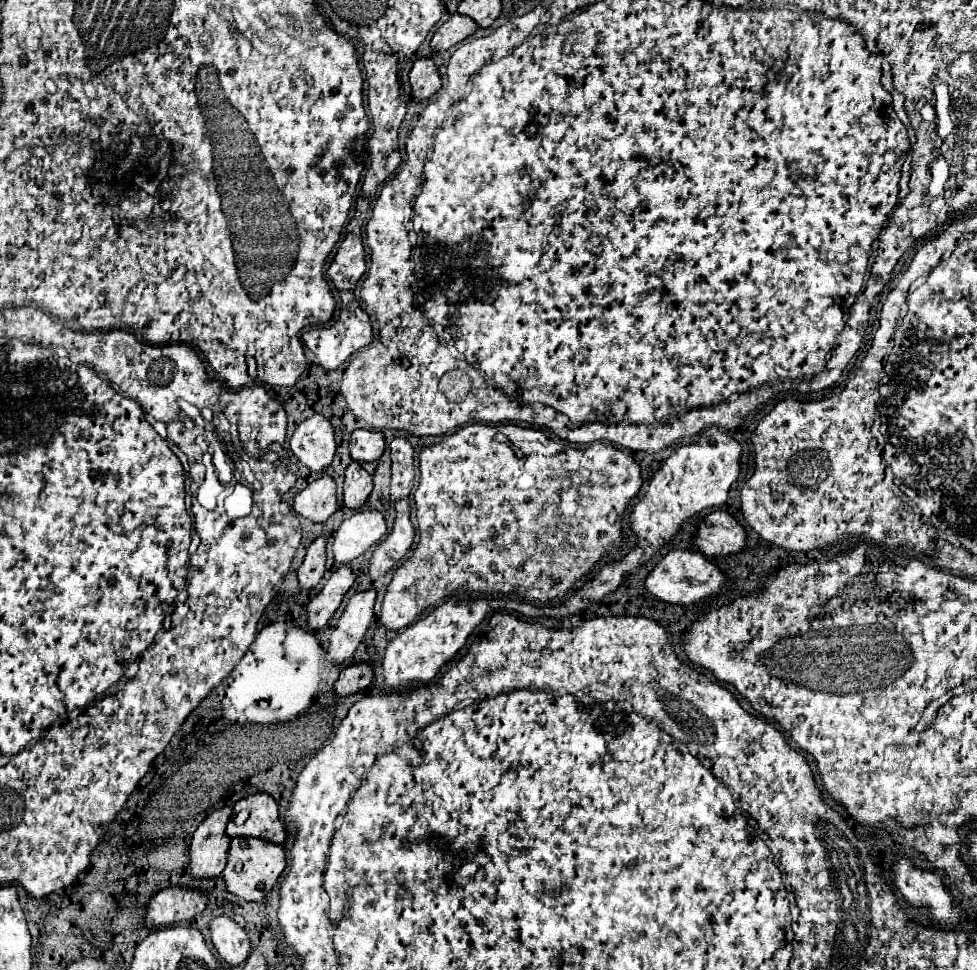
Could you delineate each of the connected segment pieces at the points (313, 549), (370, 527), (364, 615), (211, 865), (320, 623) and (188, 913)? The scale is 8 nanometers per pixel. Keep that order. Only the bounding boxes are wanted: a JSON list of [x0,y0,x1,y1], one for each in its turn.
[[297,536,325,590],[333,510,387,564],[327,590,377,666],[189,808,231,880],[307,566,355,630],[143,886,207,928]]

